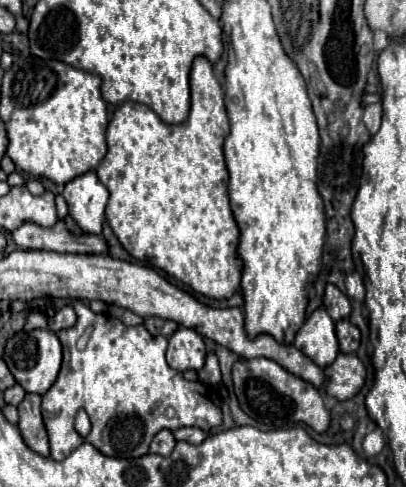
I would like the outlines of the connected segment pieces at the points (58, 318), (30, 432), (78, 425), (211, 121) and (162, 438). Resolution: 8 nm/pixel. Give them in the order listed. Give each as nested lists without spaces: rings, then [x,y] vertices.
[[[64,305],[62,309],[58,309],[50,319],[48,319],[48,325],[50,325],[50,331],[60,331],[60,329],[68,329],[76,323],[76,313],[70,305]]]
[[[28,393],[22,403],[18,405],[20,411],[20,423],[18,429],[26,441],[26,445],[36,451],[42,457],[50,455],[50,447],[48,447],[48,435],[42,423],[42,415],[40,415],[40,395]]]
[[[80,410],[75,418],[75,429],[81,436],[87,436],[91,430],[91,423],[84,410]]]
[[[196,57],[192,63],[190,97],[190,115],[184,123],[178,125],[164,123],[150,107],[142,103],[122,103],[108,123],[108,153],[100,161],[96,175],[110,191],[106,219],[122,247],[132,257],[166,271],[168,275],[190,285],[196,293],[212,299],[228,299],[240,287],[240,229],[228,201],[228,171],[222,155],[222,143],[230,131],[224,109],[224,91],[212,71],[212,63],[206,57]]]
[[[162,429],[162,431],[154,437],[154,441],[152,441],[152,445],[150,445],[150,453],[158,453],[158,455],[162,455],[162,457],[168,457],[168,455],[172,453],[174,445],[176,445],[176,441],[174,441],[174,437],[172,437],[172,431]]]

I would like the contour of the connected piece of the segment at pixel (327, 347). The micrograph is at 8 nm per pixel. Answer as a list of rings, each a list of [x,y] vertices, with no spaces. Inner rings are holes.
[[[324,307],[316,309],[304,325],[298,329],[294,347],[306,353],[318,367],[330,365],[338,355],[338,339],[334,333],[334,321]]]

